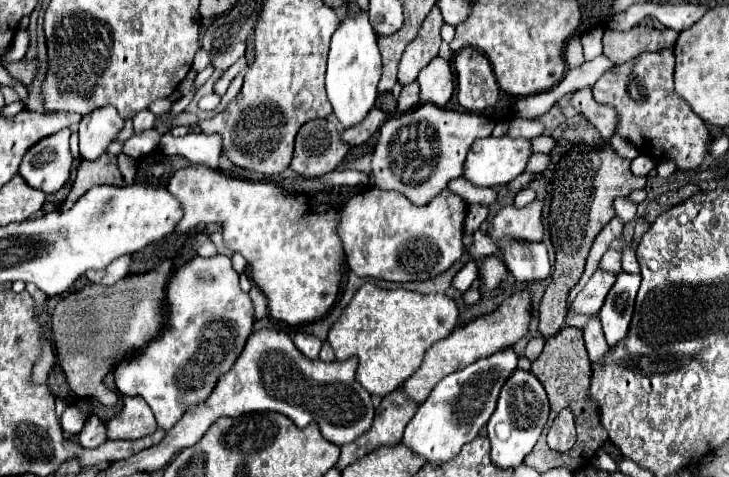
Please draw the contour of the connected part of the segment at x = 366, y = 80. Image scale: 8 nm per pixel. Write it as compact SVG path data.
M356 10L352 16L346 14L332 34L330 56L328 56L328 72L326 72L326 92L328 100L334 108L336 118L344 128L362 122L362 118L374 108L376 102L376 86L380 80L380 50L376 44L376 32L368 20L366 10Z

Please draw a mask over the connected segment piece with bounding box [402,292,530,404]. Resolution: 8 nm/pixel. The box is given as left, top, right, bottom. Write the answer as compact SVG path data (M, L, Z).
M520 292L520 294L506 298L496 312L480 316L478 320L474 320L466 326L460 326L450 336L436 342L424 354L420 368L402 384L404 396L408 400L412 400L414 404L422 404L428 398L428 394L432 392L432 388L444 376L458 372L460 368L464 368L464 366L468 366L468 364L472 364L484 356L490 356L490 354L496 354L500 350L508 348L508 346L514 346L528 332L528 322L530 322L530 296L526 292Z

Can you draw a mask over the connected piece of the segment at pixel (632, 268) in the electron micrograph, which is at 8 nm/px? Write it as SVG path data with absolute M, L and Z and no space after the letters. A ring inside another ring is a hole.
M626 244L624 248L620 248L620 254L622 254L622 270L624 272L632 272L632 274L638 274L640 272L640 266L638 266L636 256L634 256L634 246Z

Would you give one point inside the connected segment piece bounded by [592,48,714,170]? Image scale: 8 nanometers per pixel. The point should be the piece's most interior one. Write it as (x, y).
(658, 120)

